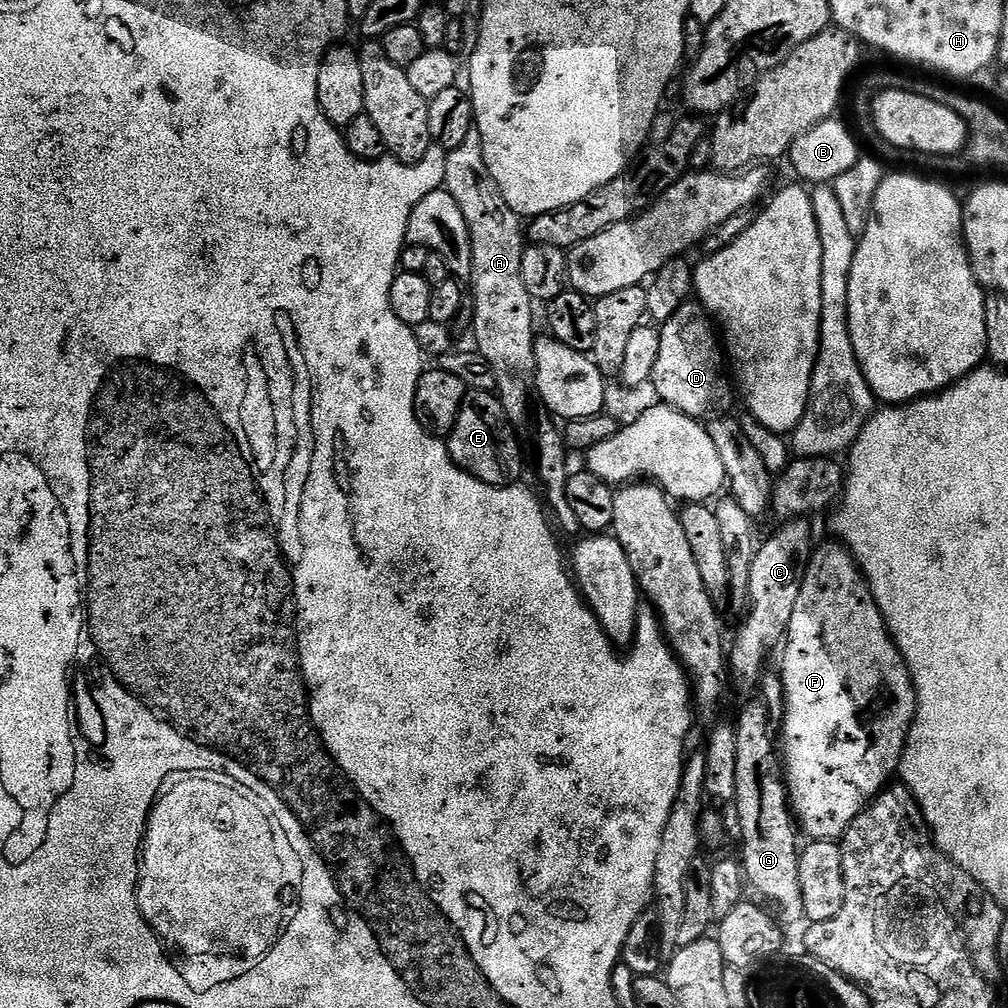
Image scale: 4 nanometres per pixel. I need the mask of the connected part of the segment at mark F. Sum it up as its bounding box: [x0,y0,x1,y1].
[778,542,916,841]

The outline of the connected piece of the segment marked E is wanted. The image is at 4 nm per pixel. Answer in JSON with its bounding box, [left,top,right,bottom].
[446,391,524,488]

